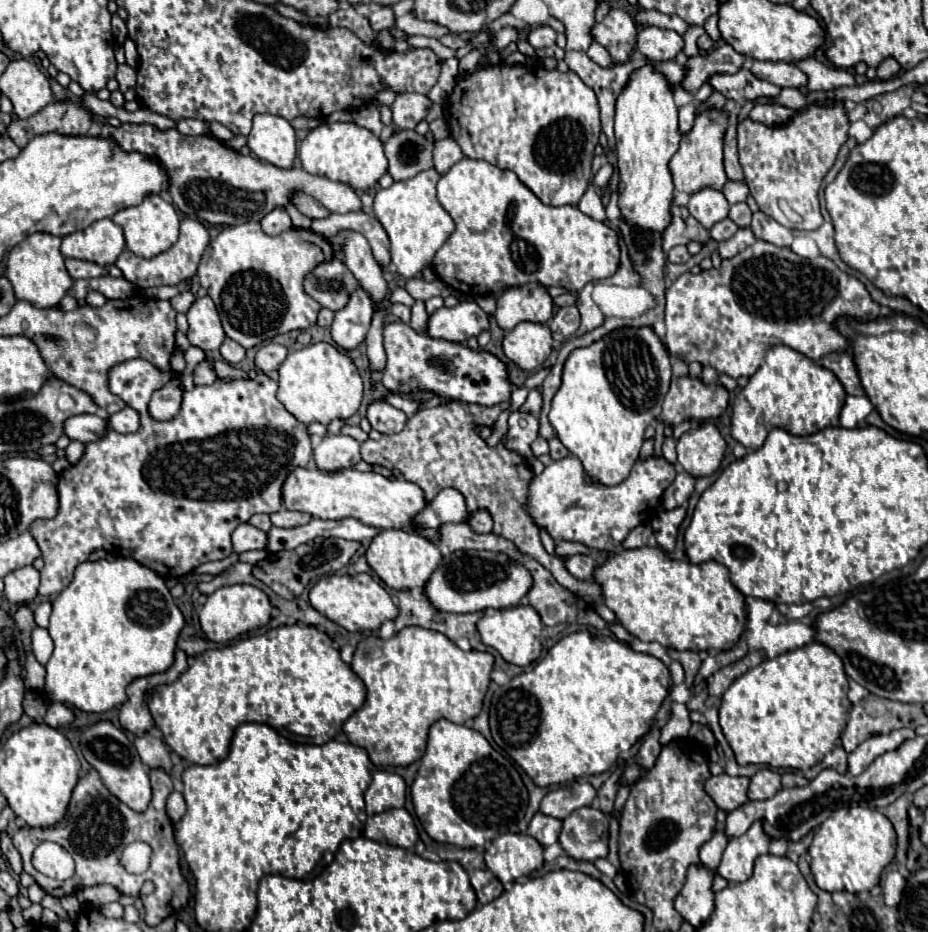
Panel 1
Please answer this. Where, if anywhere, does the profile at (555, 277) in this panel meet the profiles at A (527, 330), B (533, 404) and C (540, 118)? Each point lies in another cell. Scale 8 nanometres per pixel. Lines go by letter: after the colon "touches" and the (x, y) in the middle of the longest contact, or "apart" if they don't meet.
A: apart
B: apart
C: touches (520, 182)

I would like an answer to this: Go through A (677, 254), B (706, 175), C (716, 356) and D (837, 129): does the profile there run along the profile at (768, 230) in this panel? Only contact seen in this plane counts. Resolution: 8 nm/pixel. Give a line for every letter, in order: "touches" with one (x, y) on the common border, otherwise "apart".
A: apart
B: apart
C: touches (773, 244)
D: touches (777, 220)

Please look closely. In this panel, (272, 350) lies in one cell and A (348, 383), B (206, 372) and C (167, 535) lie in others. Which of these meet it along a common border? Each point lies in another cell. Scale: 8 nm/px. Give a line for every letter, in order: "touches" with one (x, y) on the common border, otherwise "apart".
A: touches (283, 361)
B: apart
C: touches (264, 372)

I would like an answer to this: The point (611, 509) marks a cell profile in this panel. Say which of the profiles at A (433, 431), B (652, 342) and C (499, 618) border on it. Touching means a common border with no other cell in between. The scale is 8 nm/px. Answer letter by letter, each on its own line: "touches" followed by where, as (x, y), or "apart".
A: touches (525, 509)
B: touches (598, 482)
C: apart

